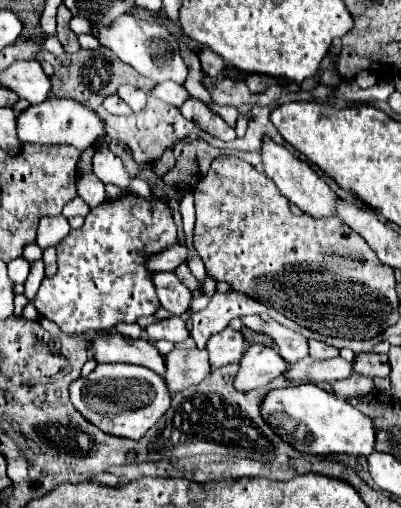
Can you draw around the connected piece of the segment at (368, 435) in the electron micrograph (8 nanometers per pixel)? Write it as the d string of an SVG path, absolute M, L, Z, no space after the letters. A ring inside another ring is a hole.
M309 382L267 392L261 400L261 416L277 436L299 452L353 456L369 456L373 452L375 430L371 420L353 408L345 398L337 398Z

